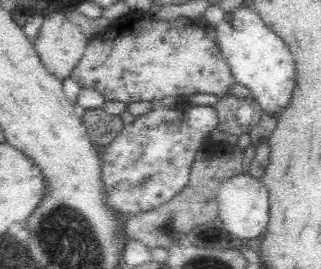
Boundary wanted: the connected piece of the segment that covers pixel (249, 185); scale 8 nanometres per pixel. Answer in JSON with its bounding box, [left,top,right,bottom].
[216,173,269,241]

